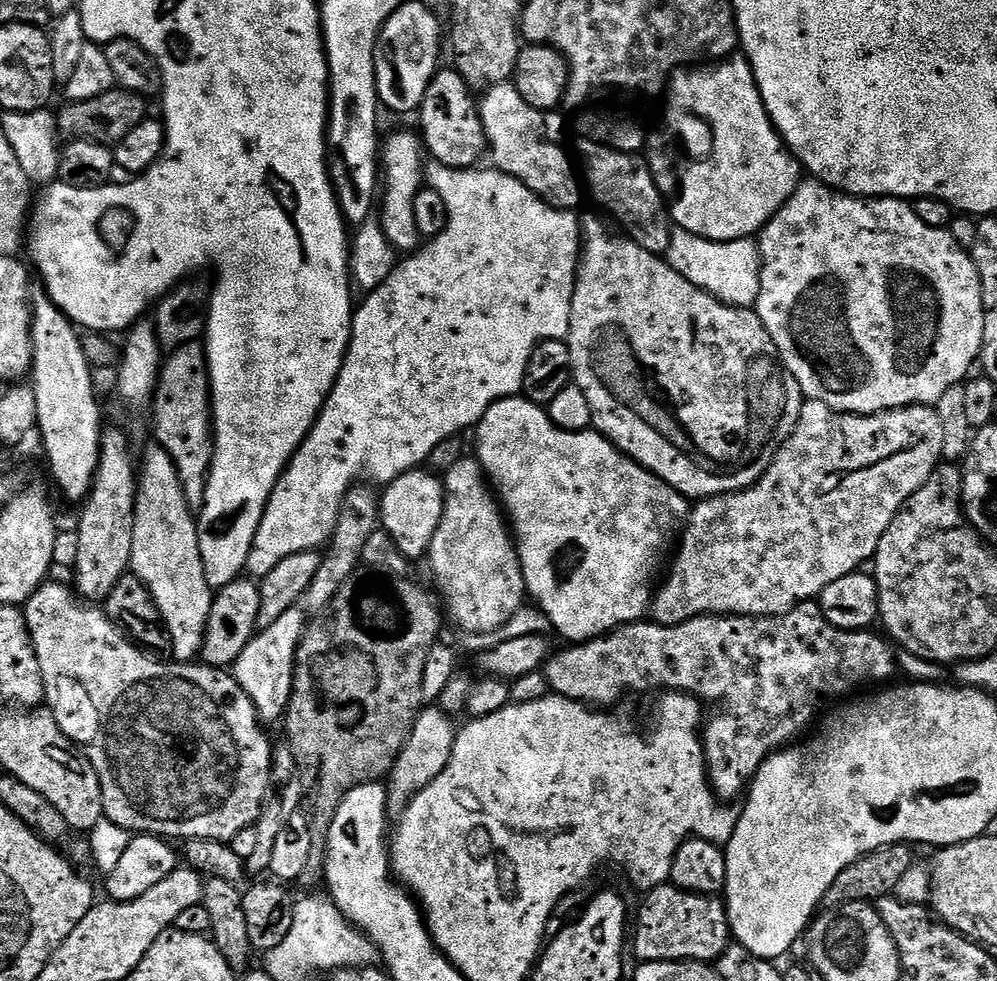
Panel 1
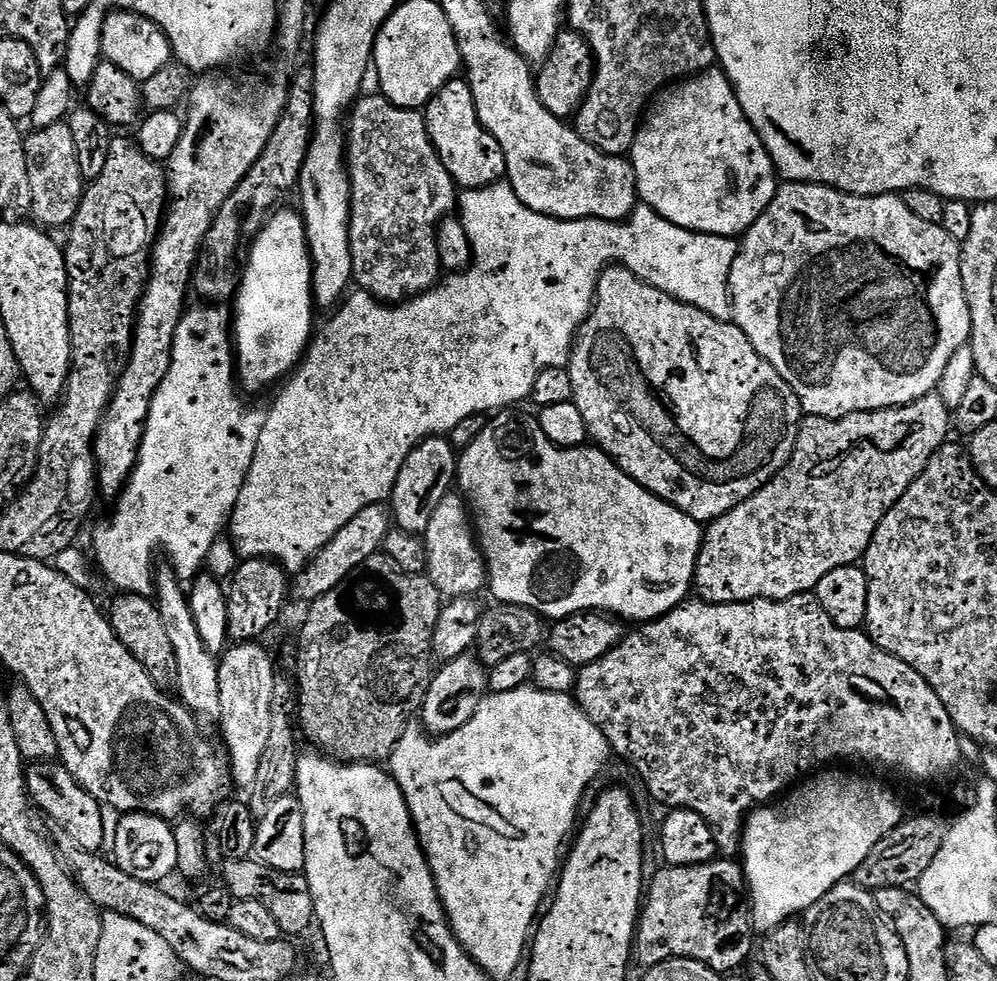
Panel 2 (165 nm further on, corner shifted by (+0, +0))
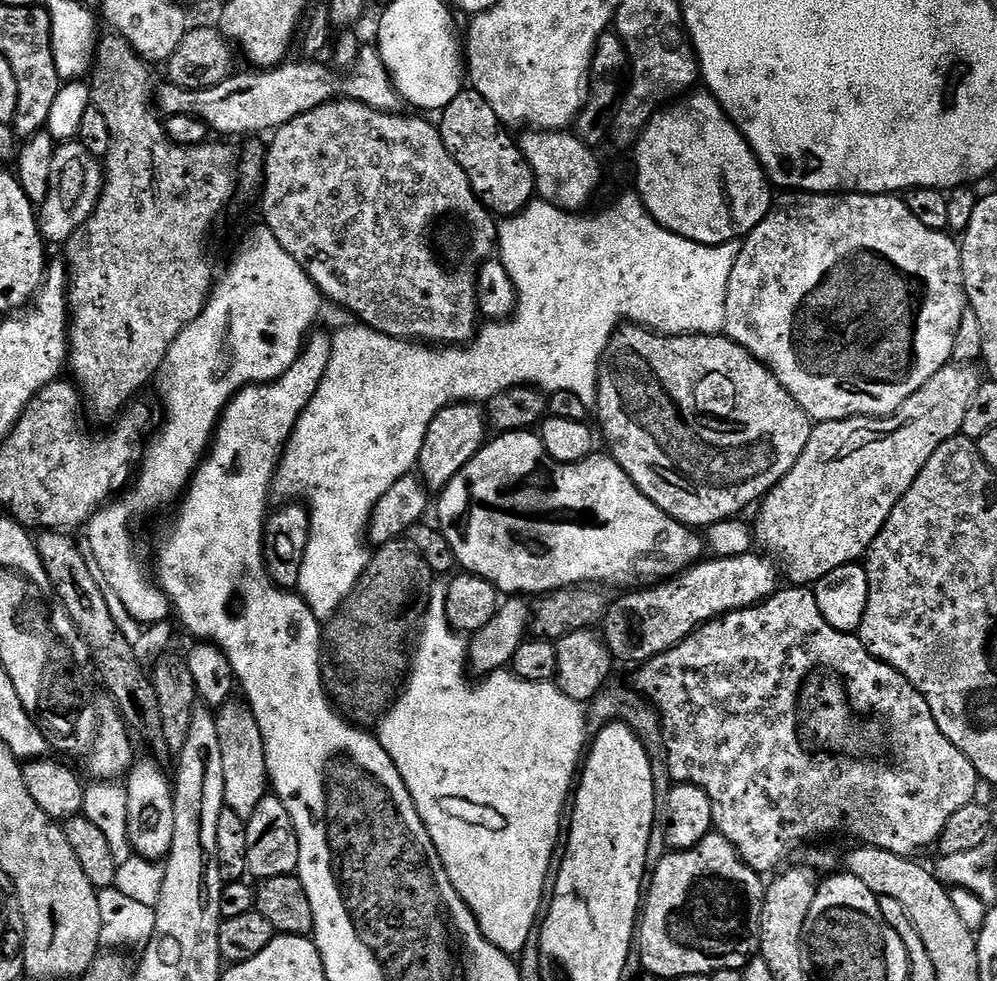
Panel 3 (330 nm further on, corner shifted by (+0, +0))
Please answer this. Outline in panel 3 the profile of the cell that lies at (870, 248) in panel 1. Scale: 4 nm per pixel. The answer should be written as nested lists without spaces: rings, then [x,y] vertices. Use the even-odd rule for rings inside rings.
[[[789,191],[787,194],[784,194],[781,200],[779,197],[773,203],[772,207],[764,215],[764,220],[758,222],[756,229],[743,237],[740,253],[738,254],[738,262],[734,262],[734,270],[730,270],[730,282],[726,290],[726,322],[724,323],[723,335],[734,341],[734,343],[742,345],[750,355],[756,357],[765,368],[774,373],[780,385],[791,394],[794,402],[798,402],[798,406],[802,406],[804,413],[813,422],[851,420],[853,416],[870,416],[873,418],[891,416],[893,412],[898,411],[902,407],[906,402],[906,398],[910,398],[923,384],[930,382],[930,378],[934,378],[934,374],[938,374],[938,370],[947,368],[952,359],[954,334],[958,334],[958,322],[962,322],[962,314],[966,307],[966,297],[964,294],[962,262],[960,261],[960,246],[955,239],[952,241],[951,238],[953,239],[947,231],[939,232],[938,230],[930,230],[926,226],[922,226],[922,222],[918,222],[918,218],[914,218],[914,214],[910,214],[910,210],[906,210],[903,199],[896,194],[821,194],[819,192]]]

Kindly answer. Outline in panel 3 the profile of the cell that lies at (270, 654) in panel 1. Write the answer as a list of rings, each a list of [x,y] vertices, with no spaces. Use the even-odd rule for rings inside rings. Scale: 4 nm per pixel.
[[[240,698],[227,700],[215,713],[215,720],[218,742],[221,743],[222,777],[225,779],[224,803],[234,814],[250,817],[270,788],[262,730],[258,730],[251,708]]]

